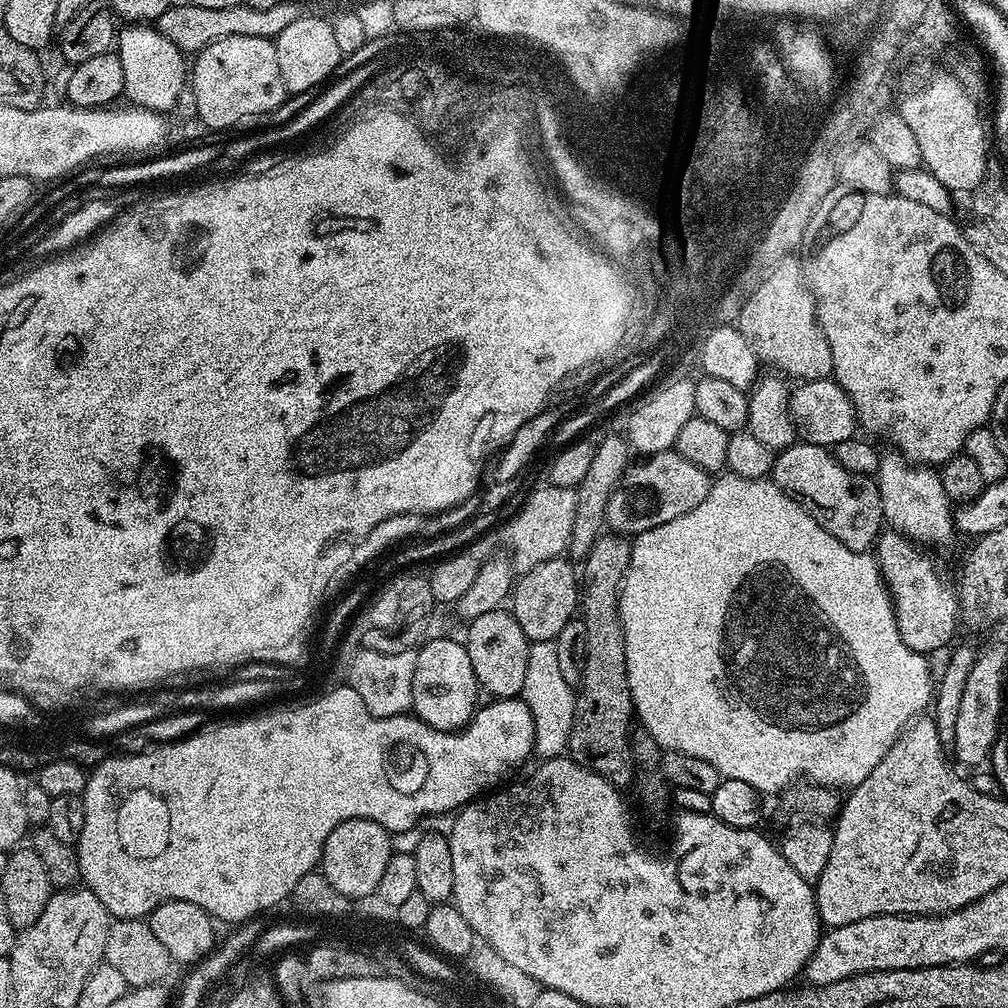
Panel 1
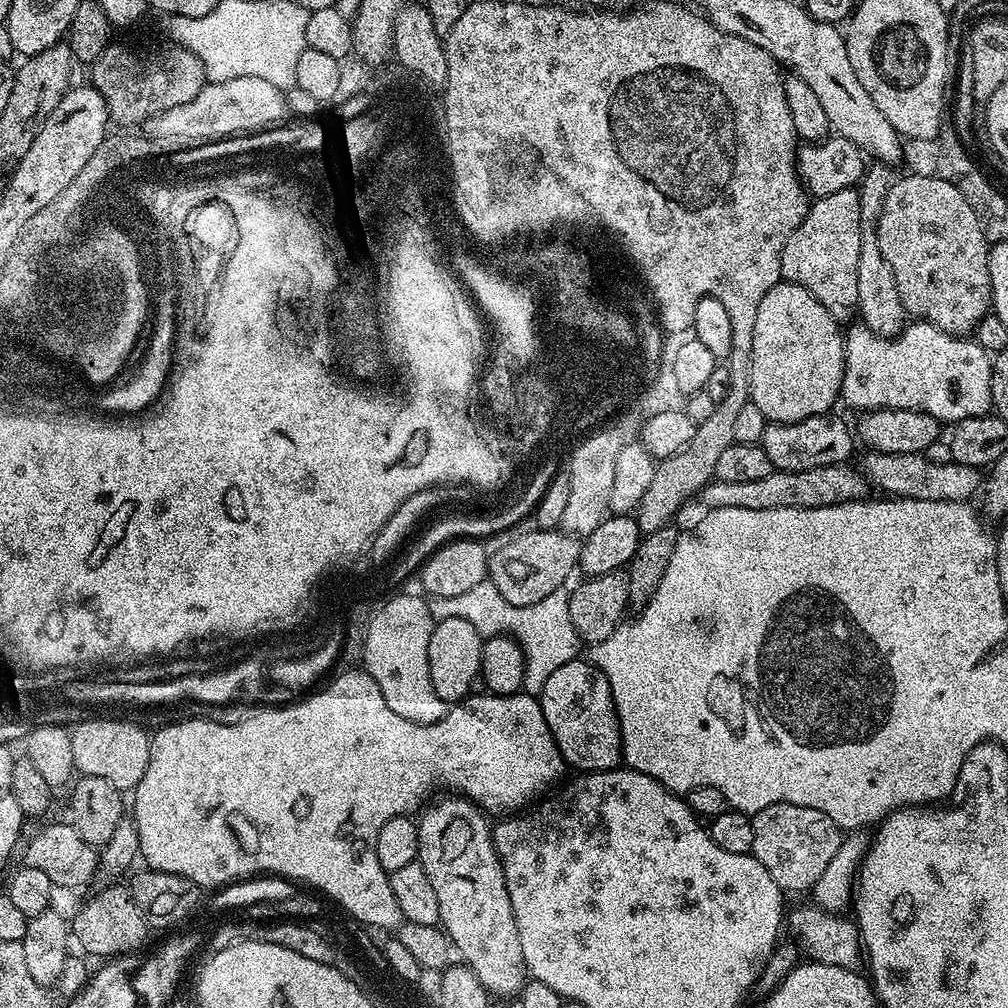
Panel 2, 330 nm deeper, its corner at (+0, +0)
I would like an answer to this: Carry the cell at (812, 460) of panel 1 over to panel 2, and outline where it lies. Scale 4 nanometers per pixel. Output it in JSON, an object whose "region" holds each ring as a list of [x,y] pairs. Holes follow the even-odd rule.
{"region":[[[836,415],[815,416],[793,424],[770,422],[762,434],[759,445],[766,450],[766,458],[770,458],[773,469],[781,472],[797,472],[851,461],[854,432],[850,424]]]}

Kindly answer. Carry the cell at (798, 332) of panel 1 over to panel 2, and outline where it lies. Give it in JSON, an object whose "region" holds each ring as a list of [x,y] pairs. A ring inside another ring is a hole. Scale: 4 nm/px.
{"region":[[[847,188],[838,190],[838,194],[818,196],[811,201],[798,230],[786,238],[780,275],[787,283],[810,290],[810,294],[830,310],[837,324],[844,326],[858,312],[858,254],[861,250],[859,191]]]}

